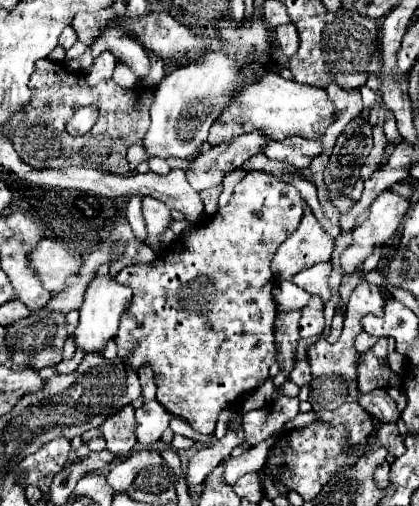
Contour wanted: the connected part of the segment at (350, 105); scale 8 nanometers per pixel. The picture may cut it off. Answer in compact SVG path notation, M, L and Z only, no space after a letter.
M328 85L326 93L332 99L336 113L334 113L332 125L326 129L326 133L318 141L322 145L322 151L332 151L336 137L342 133L342 129L350 123L352 117L356 117L362 111L362 99L360 99L360 91L346 93L346 89L338 85Z

